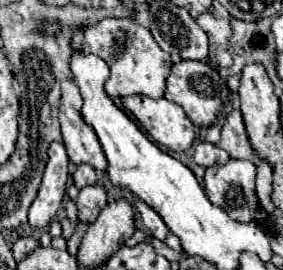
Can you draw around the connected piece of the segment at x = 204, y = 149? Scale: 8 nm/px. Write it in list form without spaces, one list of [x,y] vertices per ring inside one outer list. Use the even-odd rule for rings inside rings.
[[[203,140],[195,146],[195,162],[203,168],[213,164],[225,164],[227,160],[229,160],[229,154],[219,144],[211,144]]]

